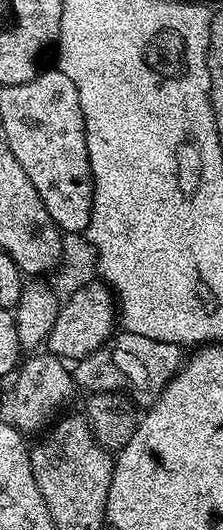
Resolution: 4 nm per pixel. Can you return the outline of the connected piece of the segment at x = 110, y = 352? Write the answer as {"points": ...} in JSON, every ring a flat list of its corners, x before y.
{"points":[[117,332,107,343,98,347,90,355,75,362,75,384,85,389,85,394,125,392,137,406,147,407,156,402,158,395,174,379,174,375,184,364,186,353,174,343,158,343,158,339,146,339,146,335]]}

